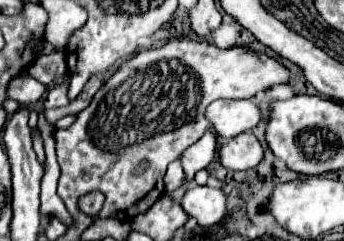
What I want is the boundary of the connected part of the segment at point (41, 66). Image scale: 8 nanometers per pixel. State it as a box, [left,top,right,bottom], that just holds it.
[28,51,66,85]

